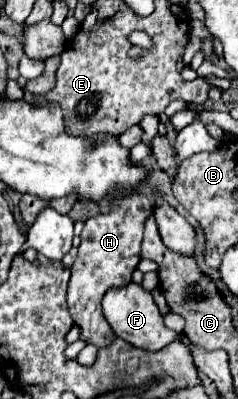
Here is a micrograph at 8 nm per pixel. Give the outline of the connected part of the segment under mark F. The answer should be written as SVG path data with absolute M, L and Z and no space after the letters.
M131 282L125 288L109 290L103 298L103 314L105 314L107 322L111 324L113 332L119 338L123 338L125 342L133 344L135 348L157 352L175 340L182 341L189 349L193 346L185 334L175 334L173 330L169 330L163 324L163 316L161 316L157 304L153 302L153 296L147 290L143 290L139 284Z

